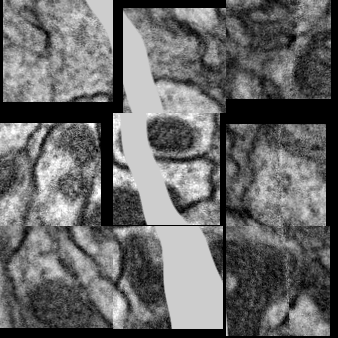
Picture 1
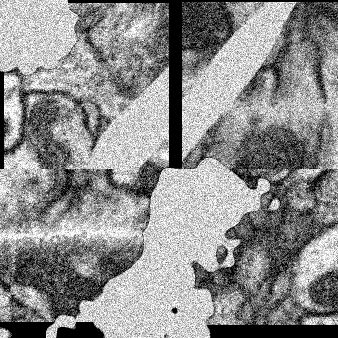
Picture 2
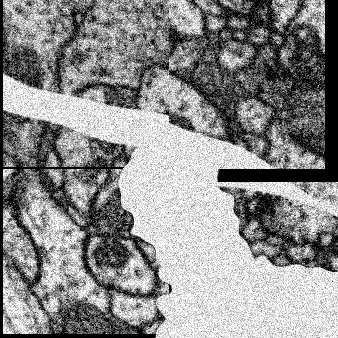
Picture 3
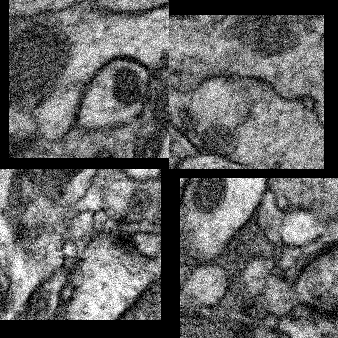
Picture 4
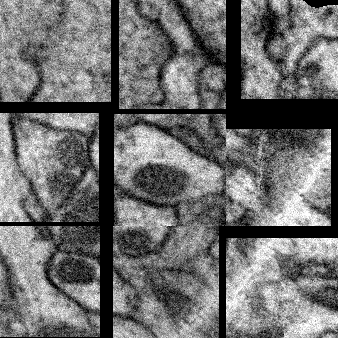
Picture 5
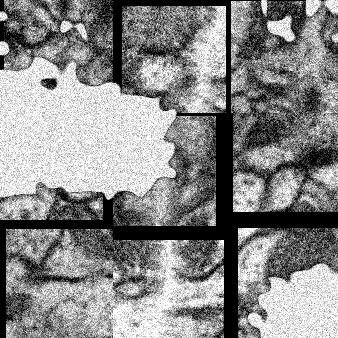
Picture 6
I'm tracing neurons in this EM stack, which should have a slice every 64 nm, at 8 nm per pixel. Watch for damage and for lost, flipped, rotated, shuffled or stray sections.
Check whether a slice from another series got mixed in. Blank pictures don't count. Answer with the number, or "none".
none

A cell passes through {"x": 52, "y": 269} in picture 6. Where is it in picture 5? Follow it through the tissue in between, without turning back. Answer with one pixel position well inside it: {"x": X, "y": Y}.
{"x": 54, "y": 160}

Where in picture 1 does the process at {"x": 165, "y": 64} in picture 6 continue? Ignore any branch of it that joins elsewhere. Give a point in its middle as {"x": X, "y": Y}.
{"x": 247, "y": 92}

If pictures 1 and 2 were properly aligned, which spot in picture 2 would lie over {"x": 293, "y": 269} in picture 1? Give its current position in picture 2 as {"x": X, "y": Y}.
{"x": 6, "y": 253}

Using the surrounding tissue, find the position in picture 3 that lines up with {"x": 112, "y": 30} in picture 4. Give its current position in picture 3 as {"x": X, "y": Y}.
{"x": 59, "y": 268}

